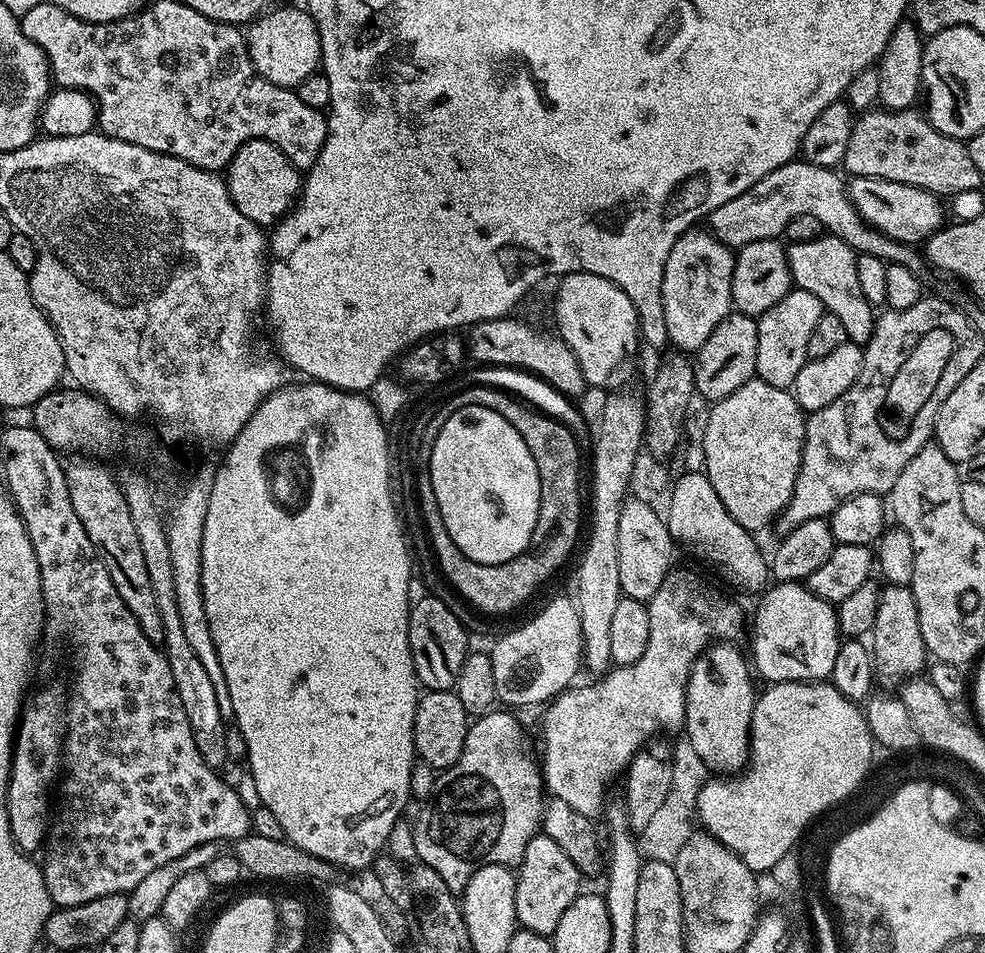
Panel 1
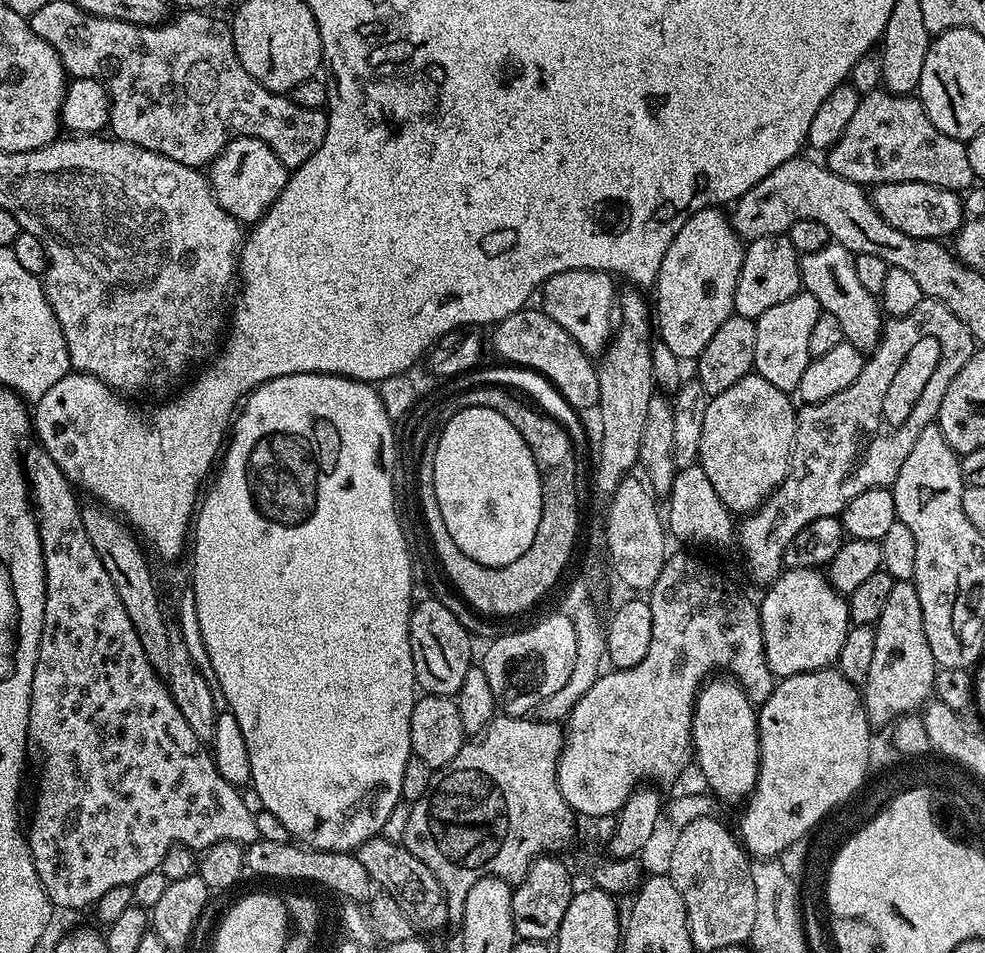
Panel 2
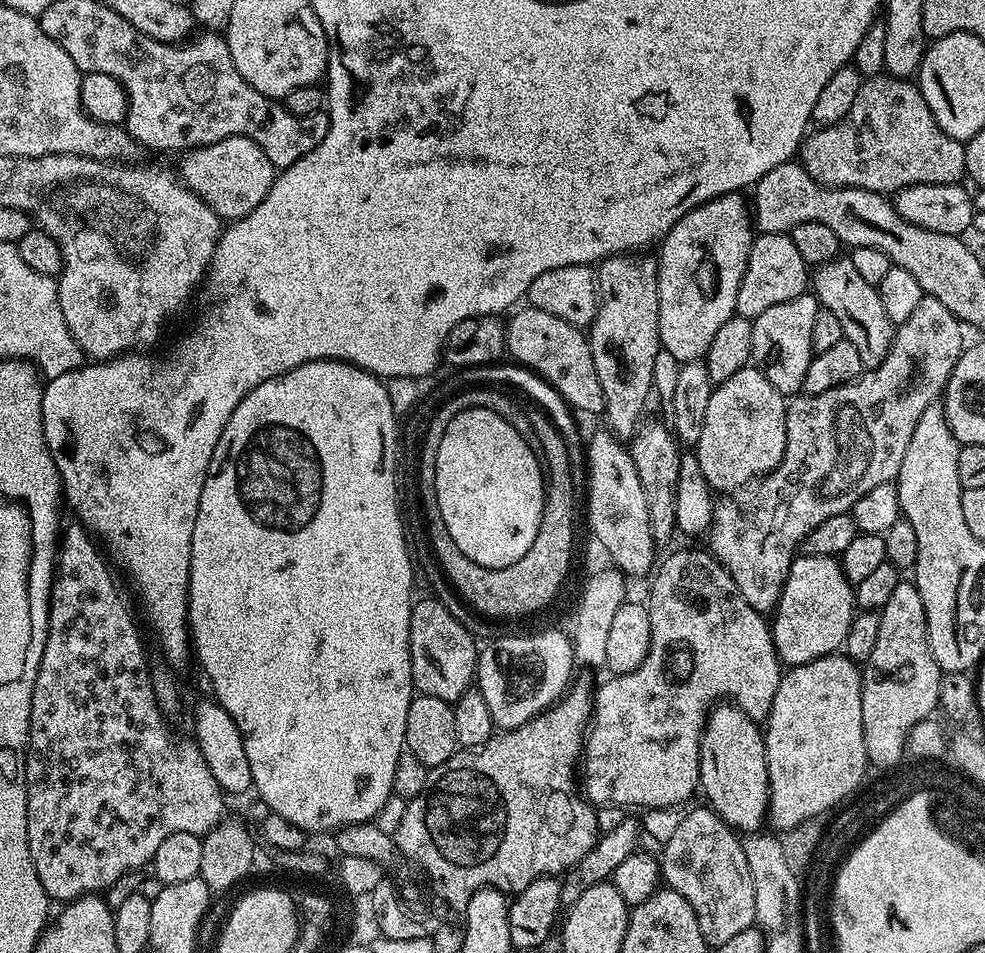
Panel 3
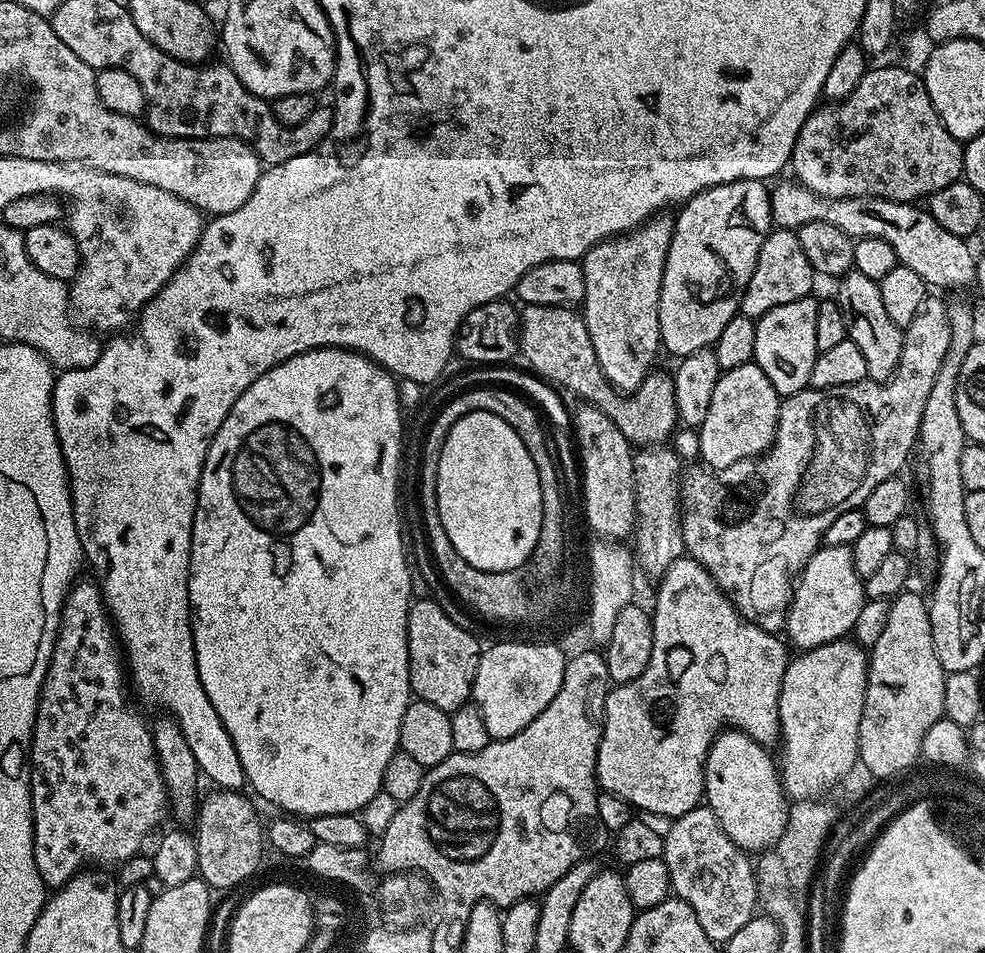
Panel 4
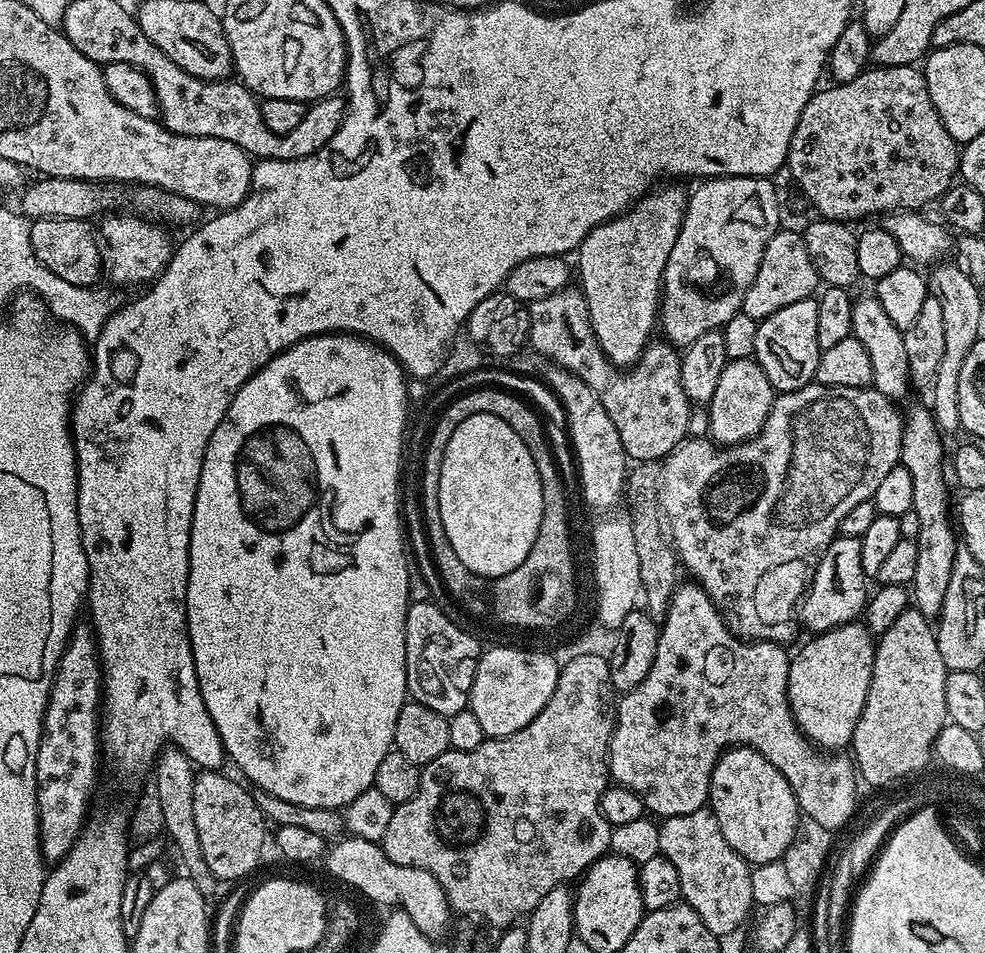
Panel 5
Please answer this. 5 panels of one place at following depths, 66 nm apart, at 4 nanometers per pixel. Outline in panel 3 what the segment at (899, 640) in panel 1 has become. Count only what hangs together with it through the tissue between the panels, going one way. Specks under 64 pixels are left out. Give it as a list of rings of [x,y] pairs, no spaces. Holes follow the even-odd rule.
[[[901,579],[898,586],[890,593],[886,606],[879,609],[880,625],[878,639],[870,658],[863,665],[862,679],[862,734],[866,742],[868,763],[874,760],[881,764],[892,763],[900,752],[903,734],[910,734],[910,730],[918,722],[929,719],[937,711],[940,699],[938,686],[942,675],[938,662],[928,645],[928,627],[926,626],[926,606],[922,606],[922,594],[918,594],[915,583],[911,579]]]

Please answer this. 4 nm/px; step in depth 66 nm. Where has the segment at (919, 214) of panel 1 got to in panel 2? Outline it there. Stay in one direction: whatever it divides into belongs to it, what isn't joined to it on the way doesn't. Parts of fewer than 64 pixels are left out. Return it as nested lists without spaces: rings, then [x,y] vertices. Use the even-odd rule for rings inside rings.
[[[890,182],[875,185],[870,195],[878,214],[882,214],[894,230],[902,230],[902,234],[910,234],[910,238],[943,241],[955,237],[966,223],[961,193],[951,192],[949,188],[930,186],[926,182]]]

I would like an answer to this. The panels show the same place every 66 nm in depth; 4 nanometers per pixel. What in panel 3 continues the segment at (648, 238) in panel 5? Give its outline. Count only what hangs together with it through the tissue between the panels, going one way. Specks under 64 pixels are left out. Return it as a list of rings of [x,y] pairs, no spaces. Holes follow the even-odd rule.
[[[621,254],[618,256],[610,256],[607,260],[599,265],[596,272],[596,291],[598,293],[598,303],[596,305],[596,317],[594,322],[587,329],[588,345],[592,351],[594,358],[594,370],[598,374],[598,382],[602,386],[604,398],[604,418],[608,424],[607,427],[621,439],[629,439],[635,435],[639,424],[641,423],[642,410],[646,404],[646,400],[652,394],[652,375],[654,374],[654,358],[658,358],[658,354],[662,351],[660,346],[660,331],[658,330],[658,282],[656,281],[656,266],[658,263],[655,255],[652,254]]]

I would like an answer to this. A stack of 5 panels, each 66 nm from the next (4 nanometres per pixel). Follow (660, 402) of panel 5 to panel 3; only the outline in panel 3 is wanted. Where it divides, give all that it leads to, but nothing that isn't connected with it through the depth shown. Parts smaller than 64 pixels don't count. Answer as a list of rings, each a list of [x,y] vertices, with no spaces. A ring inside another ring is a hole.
[[[520,306],[507,317],[506,327],[508,329],[508,347],[507,355],[517,365],[527,366],[541,379],[546,381],[550,387],[557,391],[564,399],[569,408],[580,412],[598,412],[605,411],[602,386],[598,382],[598,374],[594,370],[594,358],[588,345],[588,337],[581,329],[566,322],[562,318],[554,318],[554,314],[546,314],[546,310],[538,310],[531,306]]]

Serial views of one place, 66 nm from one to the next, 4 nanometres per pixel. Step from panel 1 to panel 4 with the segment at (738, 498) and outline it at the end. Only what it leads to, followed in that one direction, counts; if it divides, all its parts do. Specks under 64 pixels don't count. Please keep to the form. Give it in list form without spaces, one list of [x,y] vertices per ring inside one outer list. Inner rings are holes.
[[[754,362],[721,372],[718,386],[714,386],[711,395],[705,421],[698,427],[702,437],[699,459],[709,469],[723,470],[739,460],[763,456],[776,437],[781,403],[782,397],[774,390],[770,378],[766,378],[766,374],[762,374]]]

